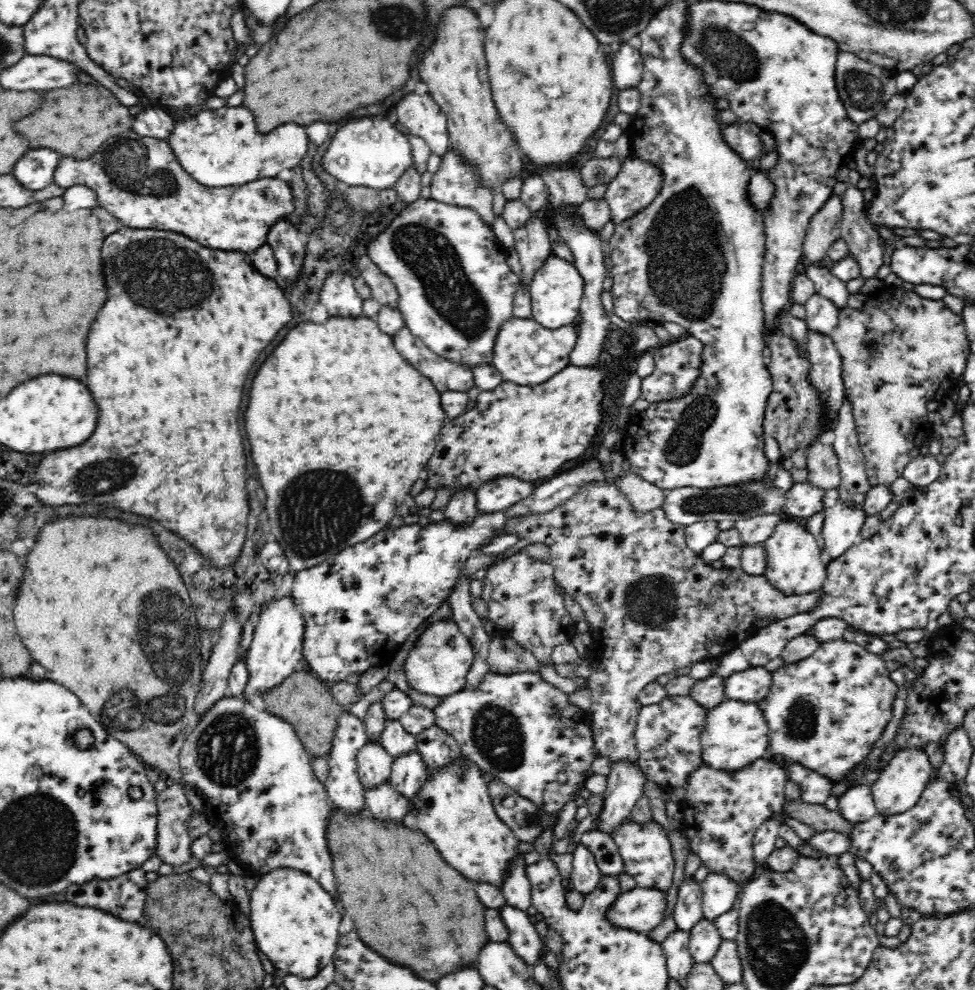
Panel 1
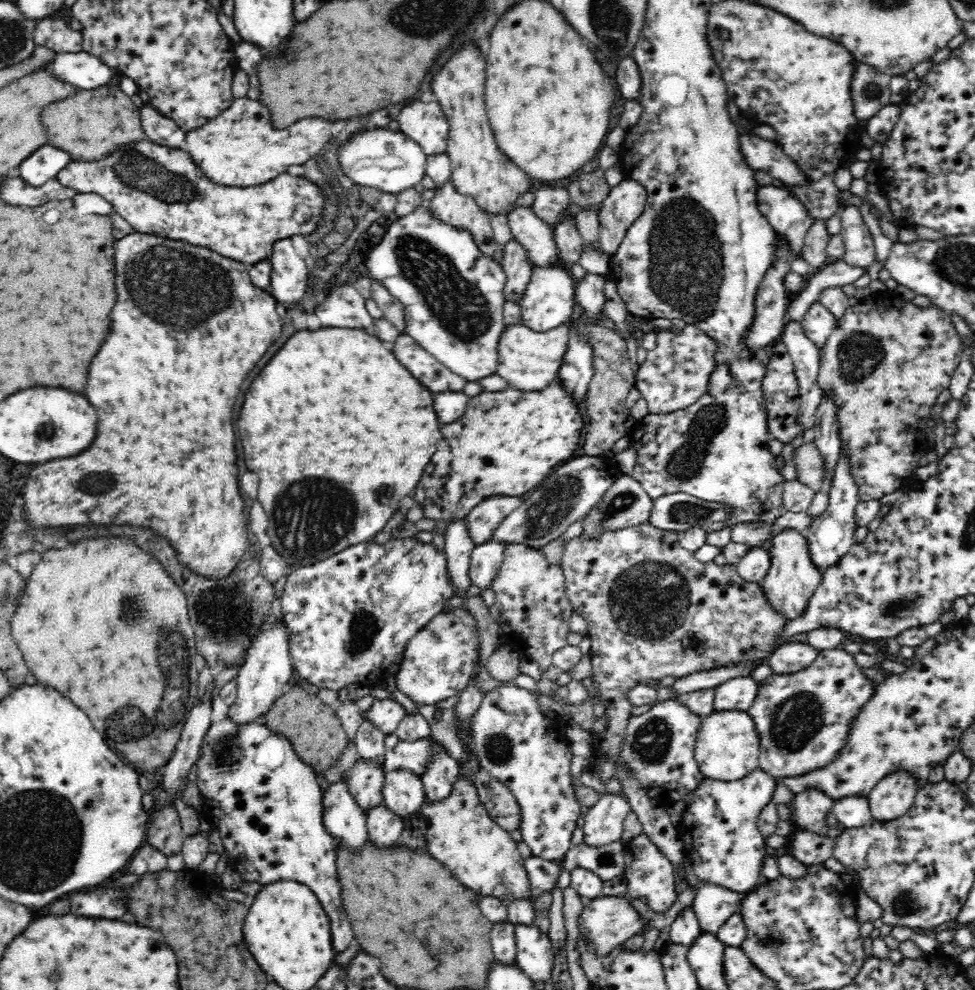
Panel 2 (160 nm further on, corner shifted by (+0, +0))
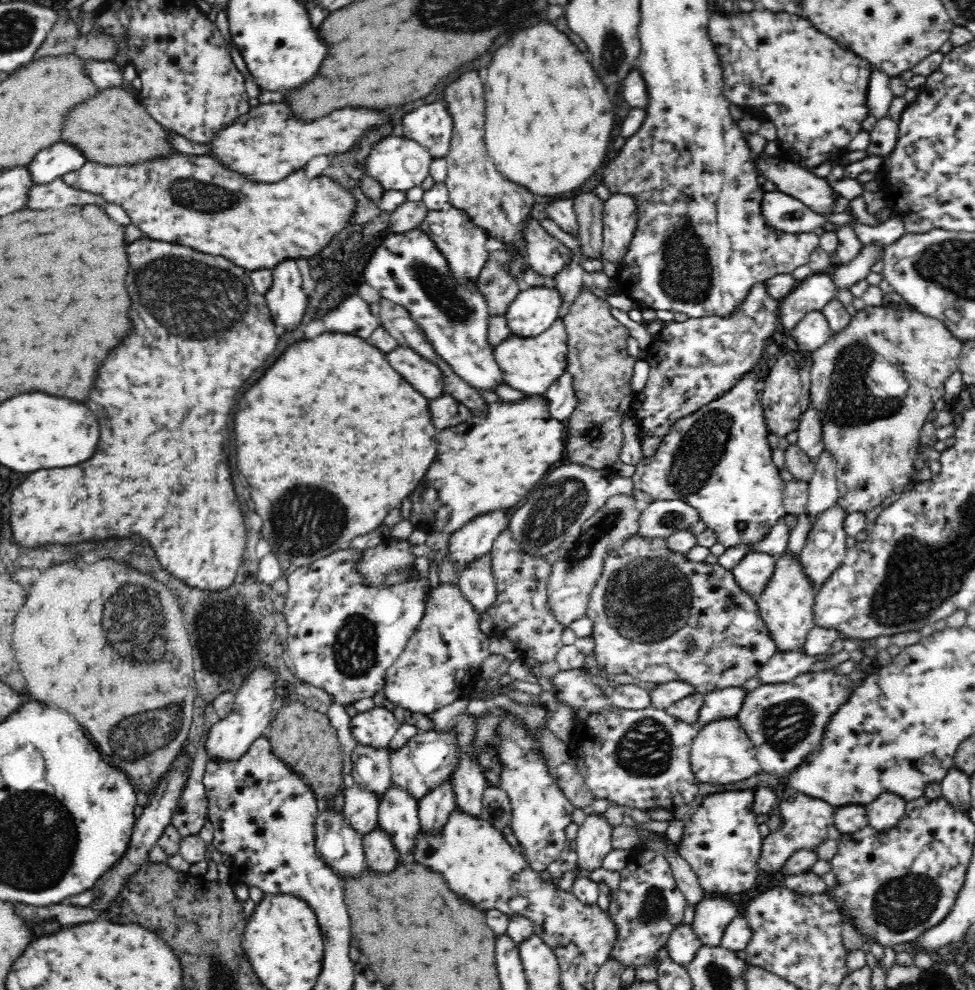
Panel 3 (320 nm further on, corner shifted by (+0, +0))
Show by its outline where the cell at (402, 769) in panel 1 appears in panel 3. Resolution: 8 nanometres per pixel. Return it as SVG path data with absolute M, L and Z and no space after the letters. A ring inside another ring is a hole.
M392 785L379 800L378 827L386 831L394 849L398 851L398 865L410 866L414 845L420 833L418 802L404 790Z

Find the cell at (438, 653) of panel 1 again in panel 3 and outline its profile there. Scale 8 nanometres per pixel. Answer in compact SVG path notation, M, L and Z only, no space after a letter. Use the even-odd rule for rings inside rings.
M440 582L428 595L424 616L402 654L387 670L383 687L384 697L390 703L424 715L462 699L463 687L472 678L470 670L491 656L489 637L480 630L480 616L458 585Z

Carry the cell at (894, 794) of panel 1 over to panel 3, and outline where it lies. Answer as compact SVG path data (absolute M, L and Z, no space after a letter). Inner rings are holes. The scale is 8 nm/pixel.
M880 794L874 802L865 806L868 825L874 831L882 832L898 826L904 816L907 803L896 794Z

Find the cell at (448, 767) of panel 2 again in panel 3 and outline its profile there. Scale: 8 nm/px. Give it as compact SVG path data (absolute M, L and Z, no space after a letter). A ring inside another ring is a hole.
M442 783L418 802L420 832L437 835L456 810L453 783Z

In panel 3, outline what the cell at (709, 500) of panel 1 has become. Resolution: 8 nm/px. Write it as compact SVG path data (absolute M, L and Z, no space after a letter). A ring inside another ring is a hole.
M659 500L641 511L637 534L648 541L665 539L676 530L684 530L694 522L698 522L696 509L680 500Z

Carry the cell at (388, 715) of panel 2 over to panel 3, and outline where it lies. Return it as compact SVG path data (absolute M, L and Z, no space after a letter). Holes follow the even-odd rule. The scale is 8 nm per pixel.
M378 706L357 713L350 722L350 733L356 744L374 749L386 748L398 728L398 720L394 714Z

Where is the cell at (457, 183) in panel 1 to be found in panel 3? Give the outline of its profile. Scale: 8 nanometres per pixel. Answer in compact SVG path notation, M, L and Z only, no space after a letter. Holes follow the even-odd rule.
M448 207L446 210L435 212L429 210L428 216L424 219L420 229L426 231L427 236L433 241L433 244L442 252L448 261L448 267L452 271L452 277L464 285L469 286L474 283L482 266L488 260L488 252L486 251L486 242L489 240L486 231L482 227L476 226L465 212L461 212L456 208Z

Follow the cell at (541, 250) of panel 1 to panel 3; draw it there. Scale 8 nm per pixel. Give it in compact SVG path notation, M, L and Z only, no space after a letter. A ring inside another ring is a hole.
M506 251L490 252L475 280L478 291L486 299L491 318L504 315L508 305L523 287L521 279L516 279L508 273L508 262L510 255Z

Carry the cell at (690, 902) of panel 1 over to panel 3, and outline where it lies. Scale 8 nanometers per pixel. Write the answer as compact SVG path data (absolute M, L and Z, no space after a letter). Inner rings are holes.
M678 925L667 942L667 953L672 961L685 968L702 946L691 925Z

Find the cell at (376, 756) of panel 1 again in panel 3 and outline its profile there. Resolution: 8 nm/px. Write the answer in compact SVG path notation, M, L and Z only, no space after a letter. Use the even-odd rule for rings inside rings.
M352 785L343 790L343 796L342 817L354 831L364 836L378 827L379 799L372 792Z

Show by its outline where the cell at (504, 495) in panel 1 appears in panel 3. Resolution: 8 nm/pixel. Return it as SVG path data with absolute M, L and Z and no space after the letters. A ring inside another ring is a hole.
M510 510L494 511L474 517L460 530L455 530L448 539L447 552L444 554L460 576L470 563L487 555L494 538L509 526Z

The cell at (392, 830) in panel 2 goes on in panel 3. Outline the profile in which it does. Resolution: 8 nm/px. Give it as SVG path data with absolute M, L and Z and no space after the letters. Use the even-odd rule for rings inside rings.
M376 827L363 836L364 857L367 870L374 873L392 872L398 865L398 851L386 835L386 831Z

